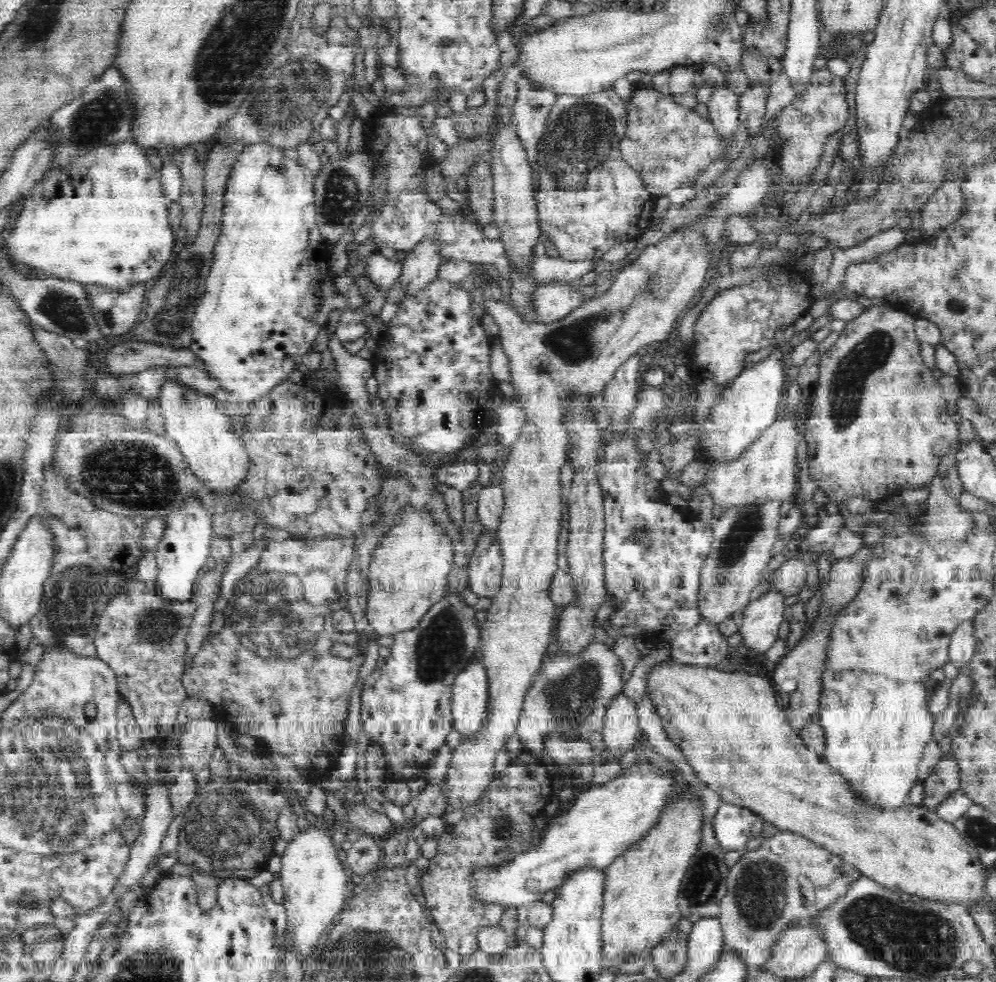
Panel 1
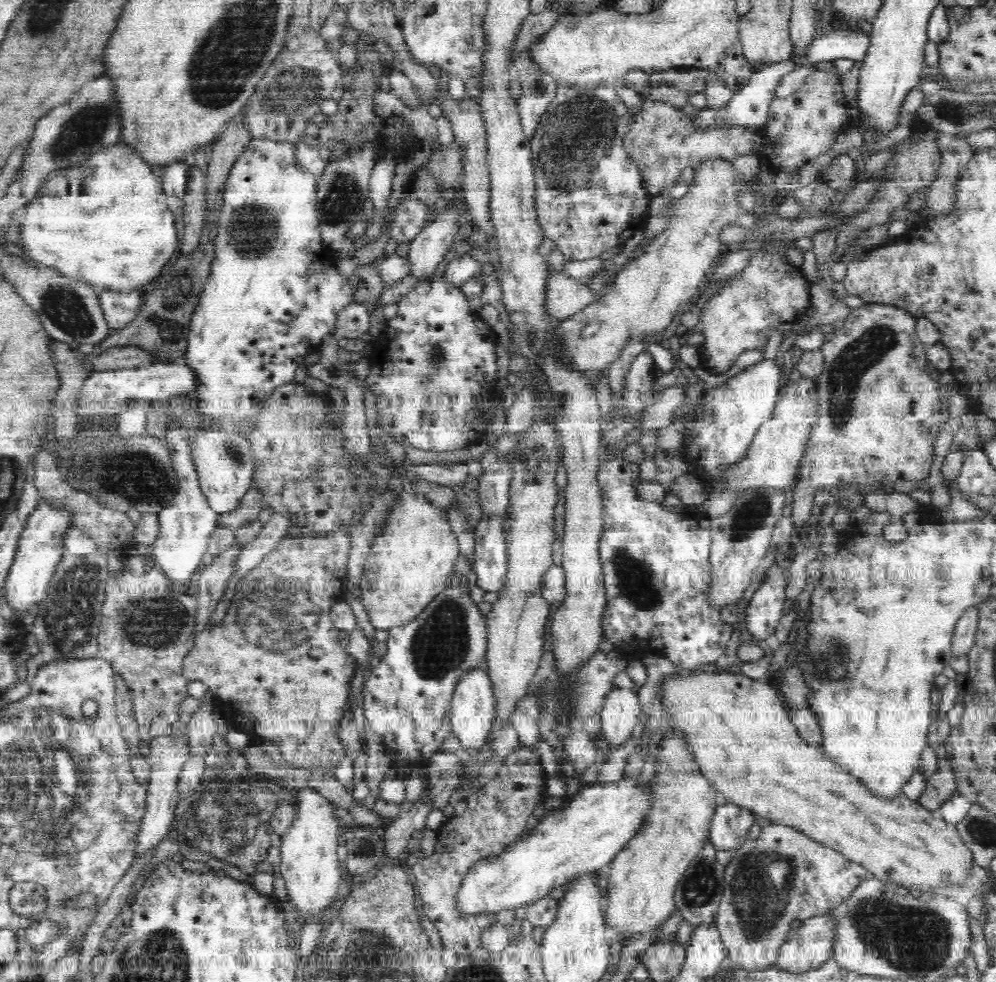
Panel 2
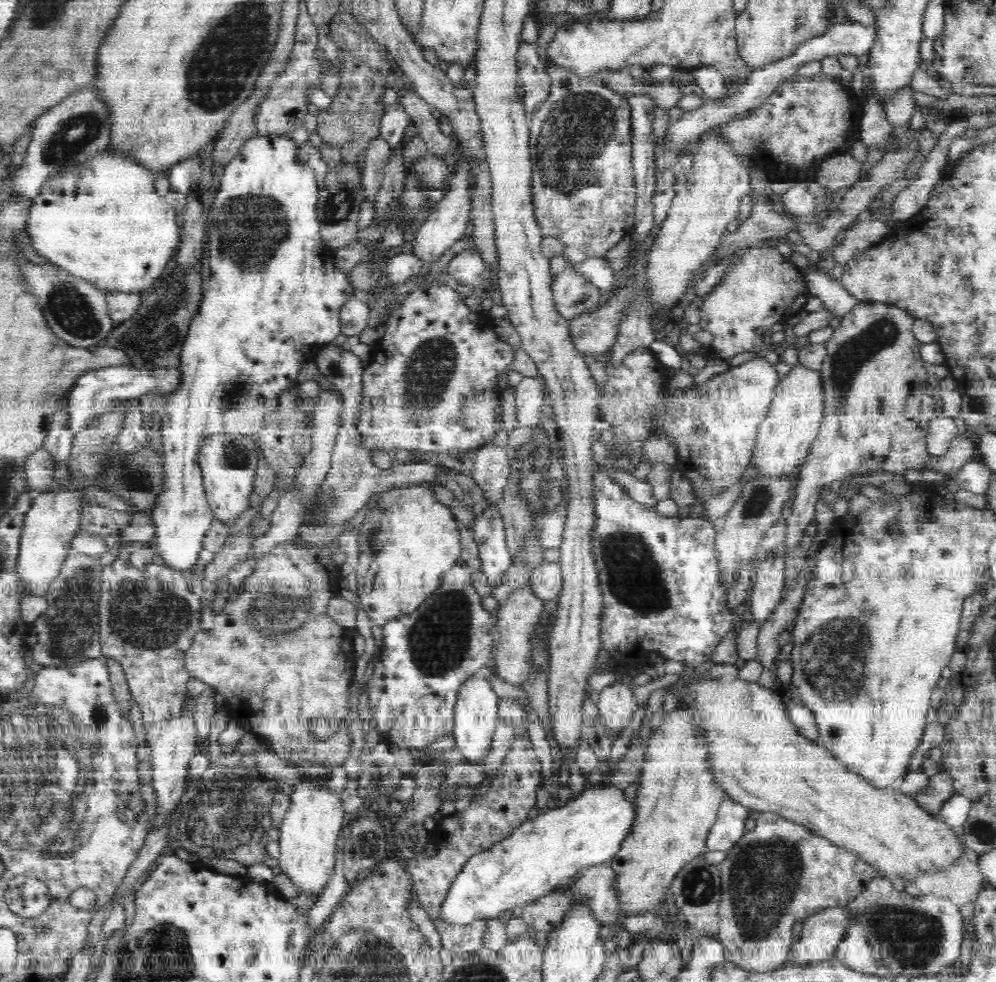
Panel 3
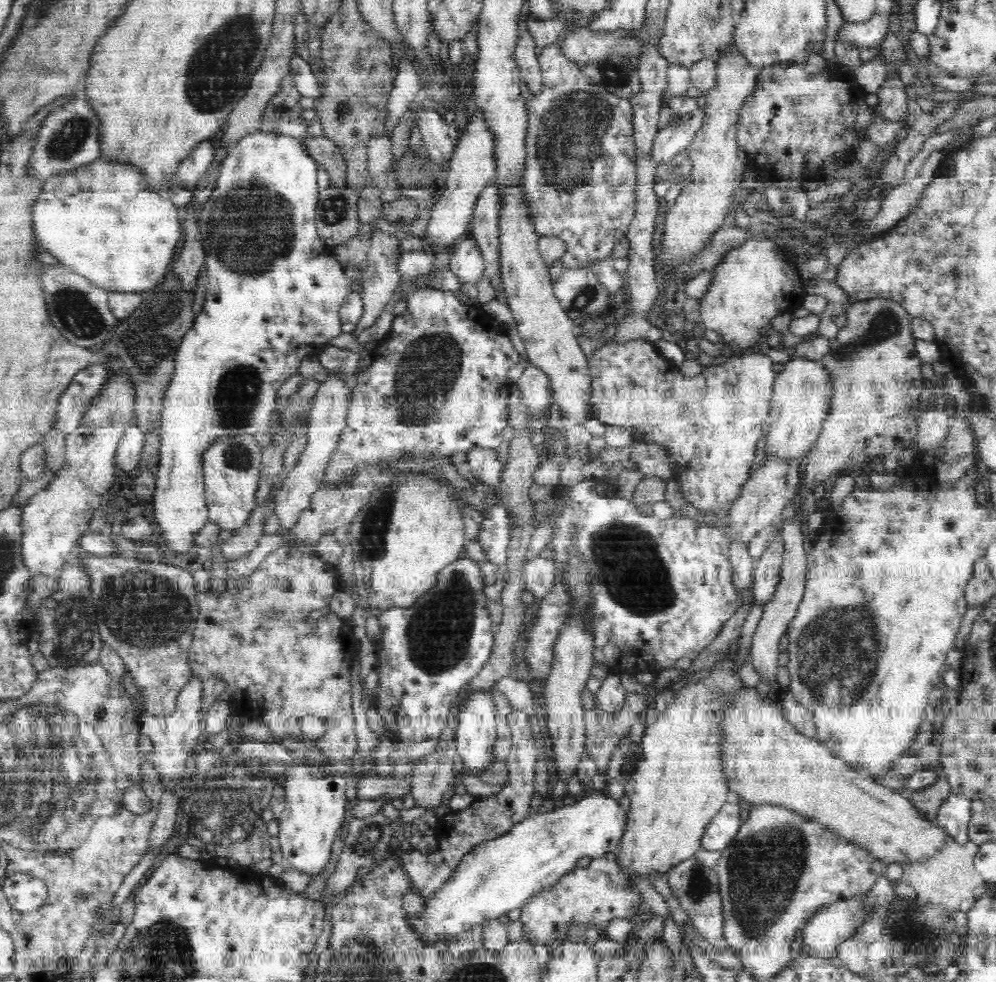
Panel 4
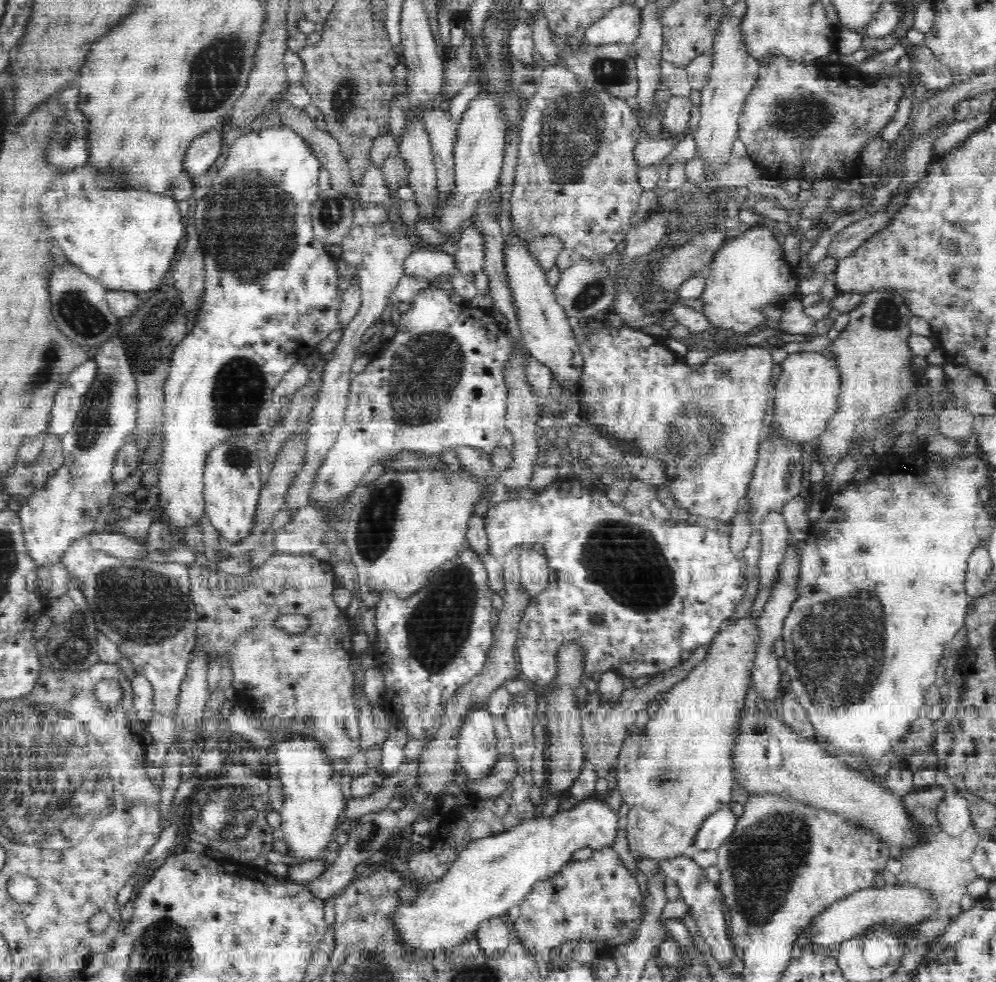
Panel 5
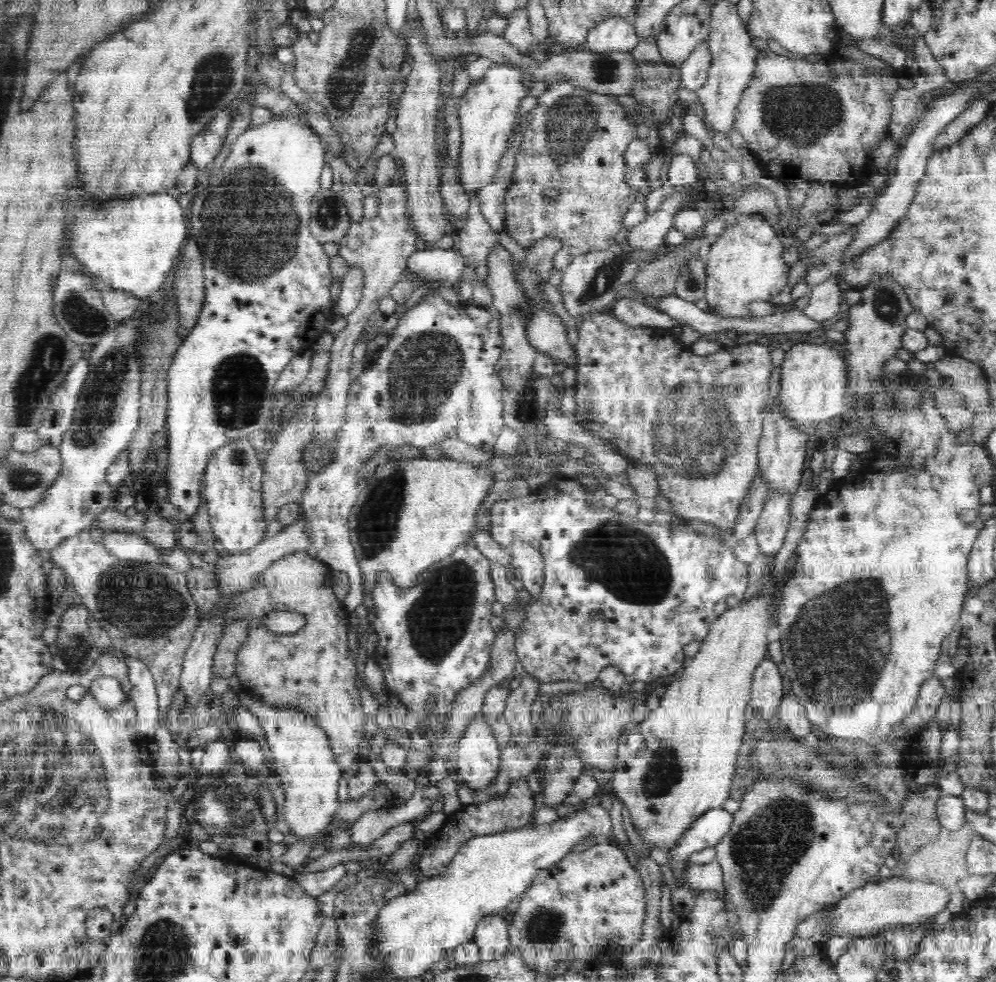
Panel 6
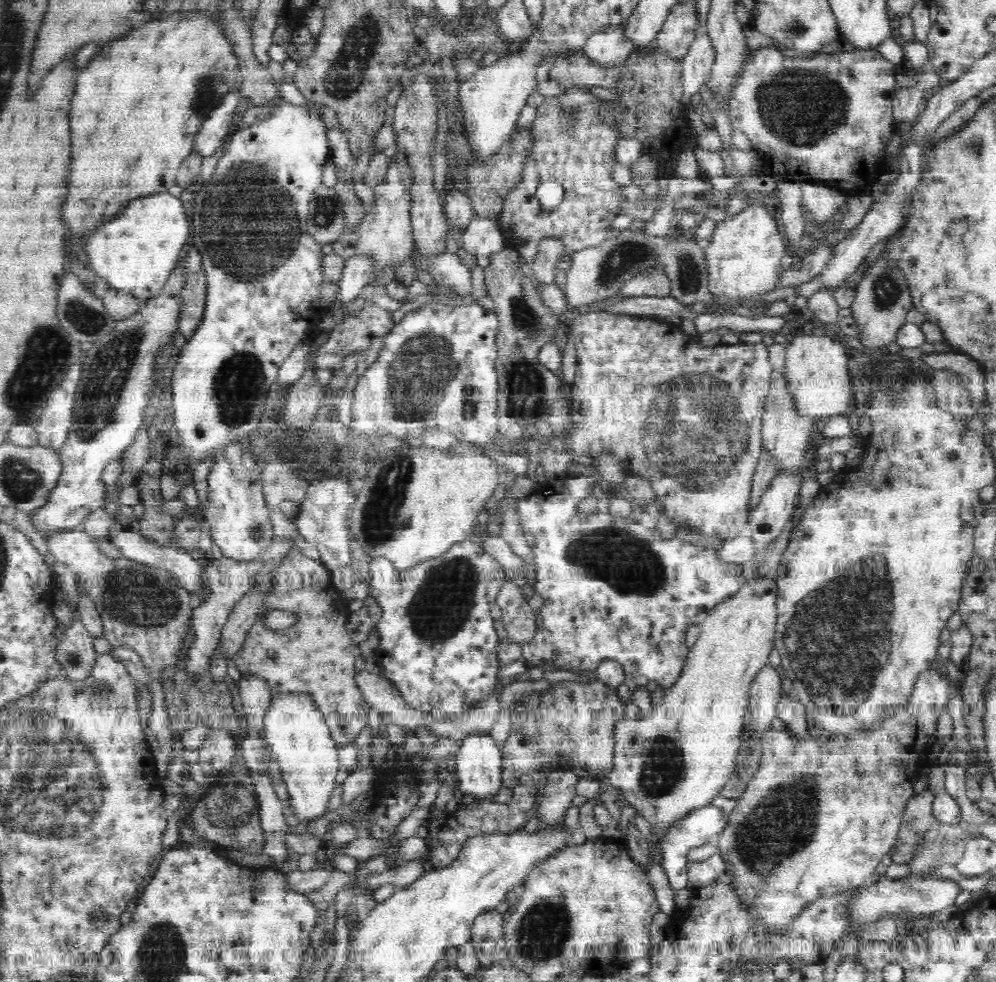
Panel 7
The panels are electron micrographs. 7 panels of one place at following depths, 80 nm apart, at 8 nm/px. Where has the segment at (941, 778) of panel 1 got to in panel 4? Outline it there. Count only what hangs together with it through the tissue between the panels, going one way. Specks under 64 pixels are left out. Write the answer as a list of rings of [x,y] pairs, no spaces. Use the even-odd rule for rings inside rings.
[[[943,777],[936,784],[913,791],[908,801],[912,803],[914,812],[918,813],[920,817],[924,817],[926,821],[934,824],[937,818],[938,808],[940,808],[940,805],[950,792],[949,784]]]

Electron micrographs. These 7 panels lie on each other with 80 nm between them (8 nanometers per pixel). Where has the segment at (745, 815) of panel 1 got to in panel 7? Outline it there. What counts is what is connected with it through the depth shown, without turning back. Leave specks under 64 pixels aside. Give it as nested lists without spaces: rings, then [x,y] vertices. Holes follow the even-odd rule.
[[[702,805],[698,808],[690,808],[684,816],[680,816],[678,820],[670,822],[666,828],[662,828],[659,833],[660,863],[666,879],[668,879],[668,887],[672,889],[672,895],[678,894],[680,890],[688,888],[688,879],[686,873],[686,855],[691,848],[702,846],[705,843],[713,841],[718,834],[724,830],[726,826],[726,814],[714,805]]]

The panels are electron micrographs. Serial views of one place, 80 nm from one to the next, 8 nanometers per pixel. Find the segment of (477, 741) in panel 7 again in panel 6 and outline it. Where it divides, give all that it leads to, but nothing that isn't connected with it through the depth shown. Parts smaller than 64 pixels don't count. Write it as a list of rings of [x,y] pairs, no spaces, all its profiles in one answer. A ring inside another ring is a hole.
[[[474,720],[455,745],[460,780],[470,790],[490,790],[500,773],[501,750],[491,727]]]

